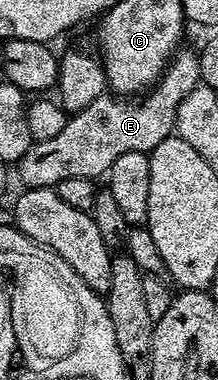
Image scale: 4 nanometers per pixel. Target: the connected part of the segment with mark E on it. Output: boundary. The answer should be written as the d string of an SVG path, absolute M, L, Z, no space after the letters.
M180 48L159 81L138 99L128 99L122 95L104 95L93 99L89 107L68 116L65 128L54 139L34 142L17 162L19 177L24 181L22 184L29 189L50 189L61 183L61 179L99 179L110 173L113 163L129 151L150 154L157 143L175 133L177 107L181 107L181 99L185 99L185 95L189 95L189 91L193 91L198 84L198 52L194 48Z

